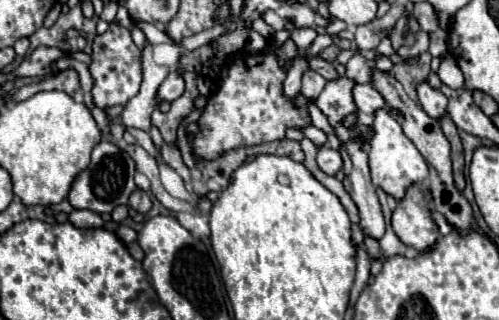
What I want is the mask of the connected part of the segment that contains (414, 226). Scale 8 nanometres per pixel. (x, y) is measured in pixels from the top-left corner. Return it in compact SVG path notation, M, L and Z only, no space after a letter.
M412 185L406 197L398 201L398 209L392 215L392 227L398 239L404 245L414 247L418 253L424 253L436 245L440 233L430 217L428 201L424 199L420 185Z

